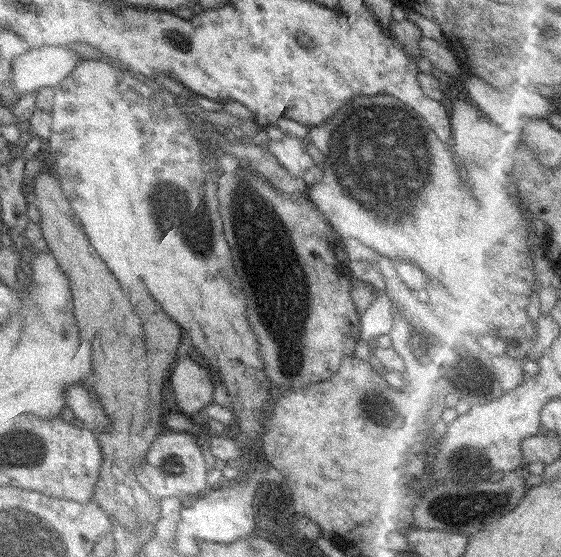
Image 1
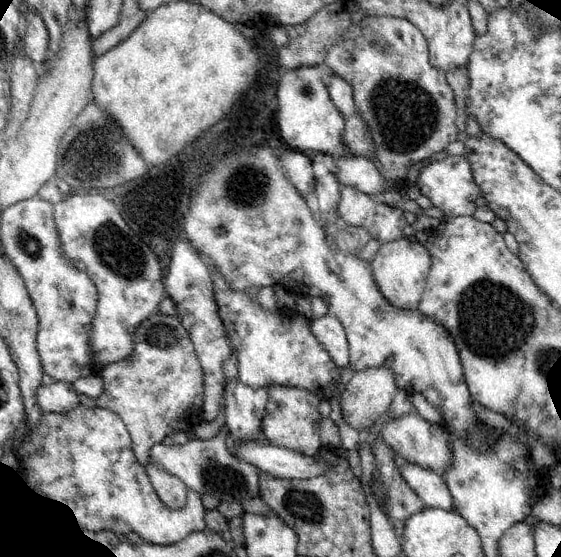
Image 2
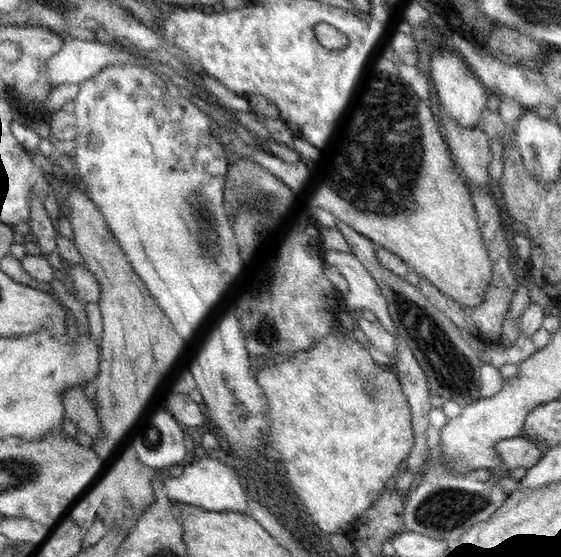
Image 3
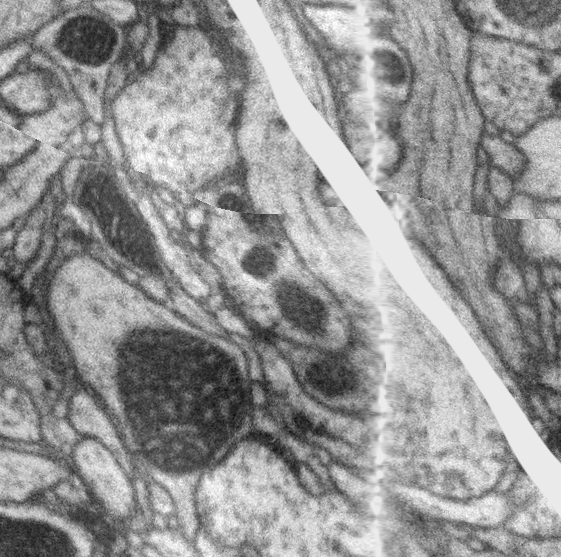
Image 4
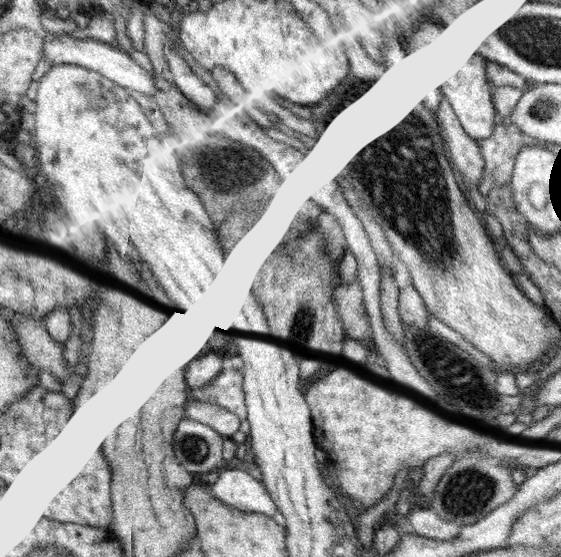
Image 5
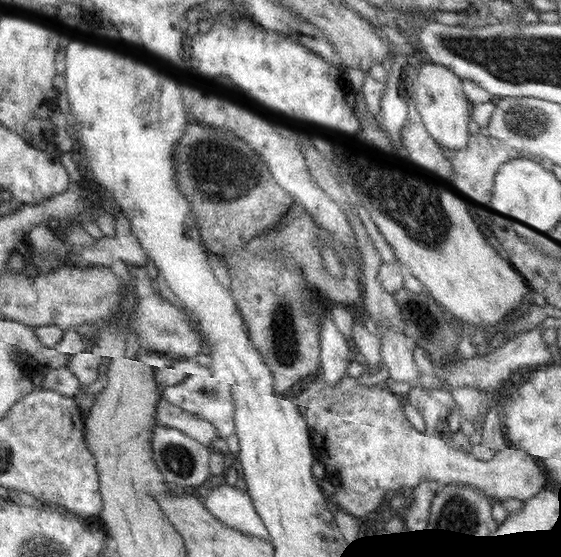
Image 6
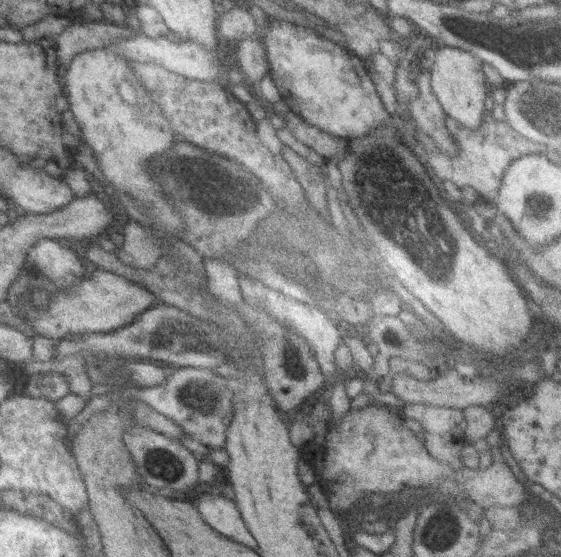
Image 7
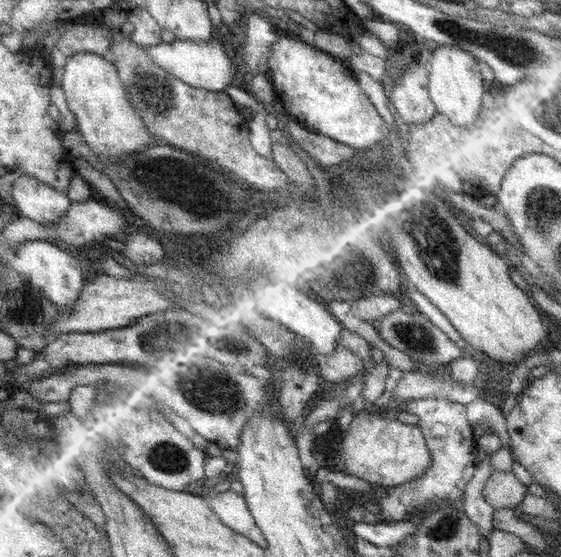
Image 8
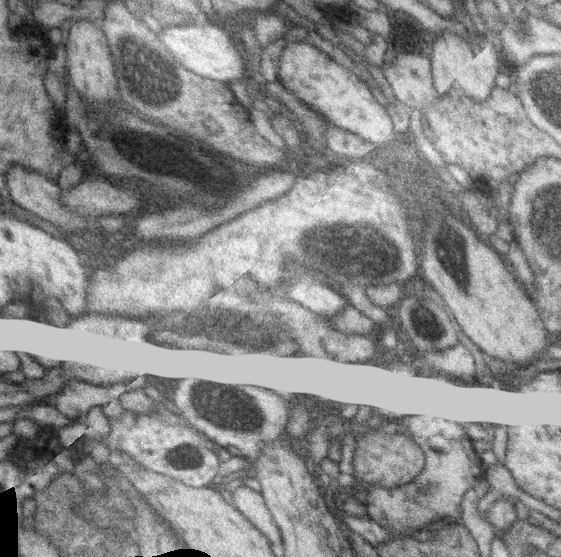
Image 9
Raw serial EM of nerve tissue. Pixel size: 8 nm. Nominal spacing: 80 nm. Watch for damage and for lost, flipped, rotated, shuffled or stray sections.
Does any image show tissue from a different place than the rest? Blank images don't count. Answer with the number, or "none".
2

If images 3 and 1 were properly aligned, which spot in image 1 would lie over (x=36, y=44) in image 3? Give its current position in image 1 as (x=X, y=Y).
(x=13, y=45)

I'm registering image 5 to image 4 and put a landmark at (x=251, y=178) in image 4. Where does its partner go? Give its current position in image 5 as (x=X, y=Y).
(x=292, y=376)

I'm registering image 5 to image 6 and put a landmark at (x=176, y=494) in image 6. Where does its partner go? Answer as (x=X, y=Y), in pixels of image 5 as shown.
(x=188, y=479)

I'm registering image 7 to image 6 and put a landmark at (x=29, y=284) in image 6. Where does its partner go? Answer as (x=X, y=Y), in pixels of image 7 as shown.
(x=35, y=297)

